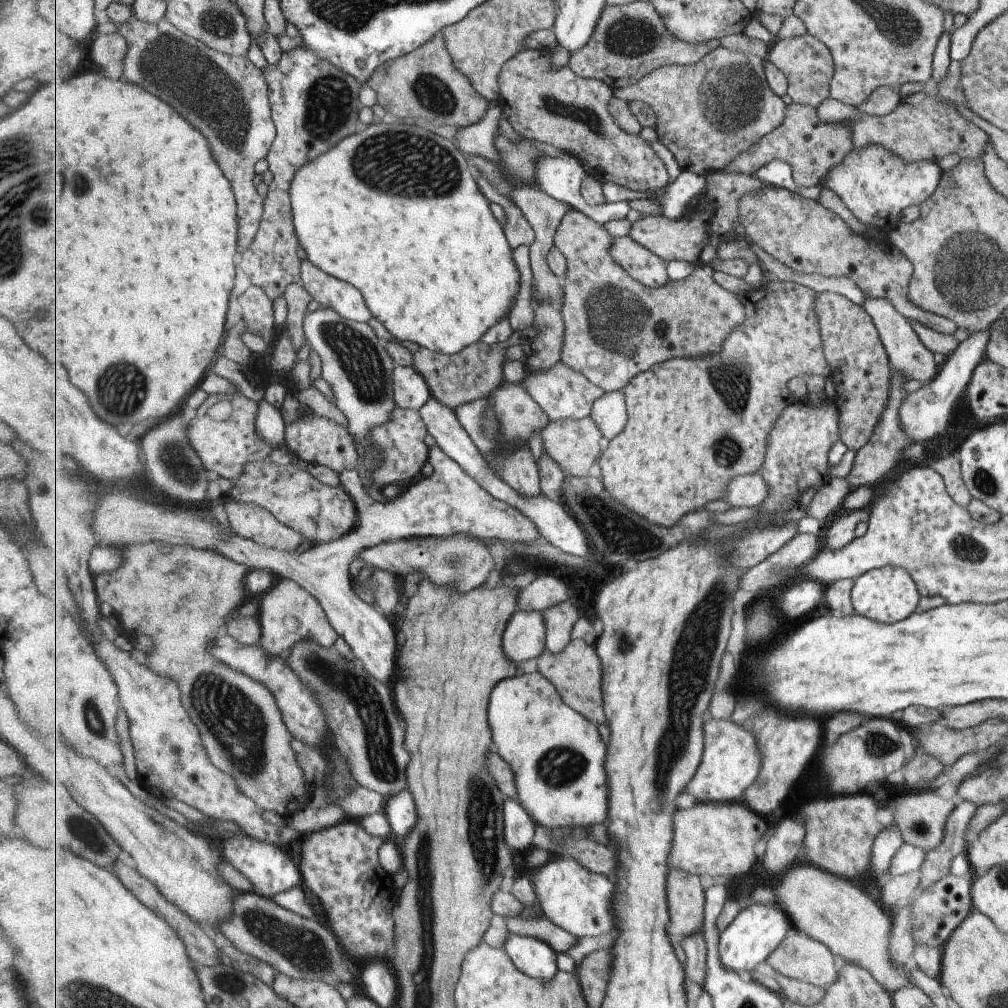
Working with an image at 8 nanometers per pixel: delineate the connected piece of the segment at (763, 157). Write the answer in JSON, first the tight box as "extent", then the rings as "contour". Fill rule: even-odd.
{"extent":[723,102,851,188],"contour":[[[793,102],[788,105],[788,113],[779,128],[764,136],[759,143],[751,146],[747,153],[737,157],[723,171],[752,174],[771,160],[784,160],[791,166],[796,186],[809,188],[821,185],[825,173],[832,166],[839,164],[851,149],[851,134],[846,125],[822,124],[812,106]]]}

